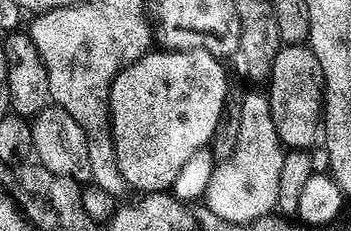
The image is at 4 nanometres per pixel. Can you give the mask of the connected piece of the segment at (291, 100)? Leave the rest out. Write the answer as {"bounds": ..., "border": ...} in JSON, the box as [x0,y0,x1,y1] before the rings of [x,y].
{"bounds":[267,44,325,151],"border":[[[308,44],[300,46],[282,45],[281,51],[275,56],[273,66],[267,75],[267,93],[271,104],[271,120],[275,120],[275,132],[279,132],[279,140],[286,151],[312,151],[312,146],[319,142],[323,130],[323,111],[325,109],[325,81],[323,68],[319,60],[315,60],[315,52]]]}

